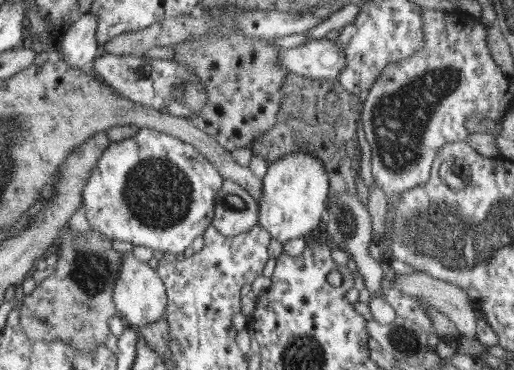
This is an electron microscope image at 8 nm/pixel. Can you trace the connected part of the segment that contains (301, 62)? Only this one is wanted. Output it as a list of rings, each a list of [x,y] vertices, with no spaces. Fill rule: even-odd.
[[[310,39],[294,48],[282,48],[280,66],[292,74],[314,79],[338,80],[346,67],[346,54],[333,40]]]

